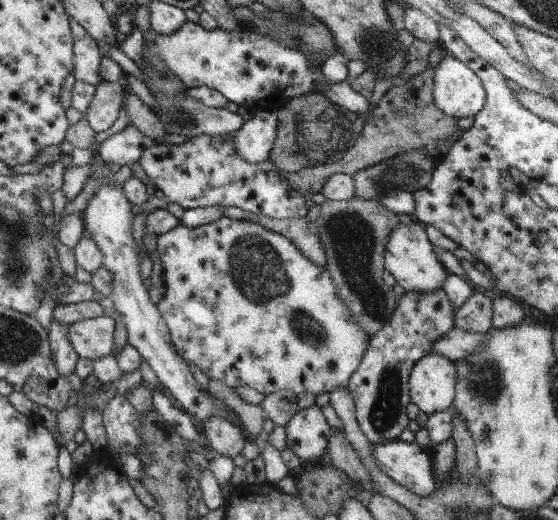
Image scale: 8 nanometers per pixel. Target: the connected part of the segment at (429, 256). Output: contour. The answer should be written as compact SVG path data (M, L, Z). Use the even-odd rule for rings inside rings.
M413 220L408 224L398 224L388 234L388 241L384 252L385 269L390 271L398 285L404 289L416 290L417 292L435 292L442 288L448 271L436 258L434 247L428 239L424 225Z

